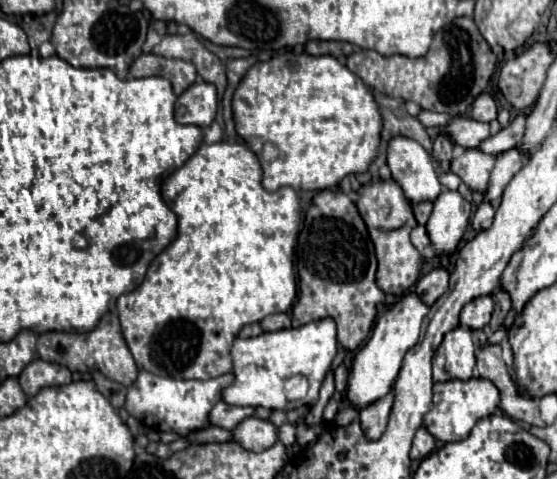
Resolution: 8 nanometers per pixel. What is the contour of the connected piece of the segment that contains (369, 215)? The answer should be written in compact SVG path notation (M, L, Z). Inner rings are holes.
M379 181L361 187L357 209L367 227L393 231L401 227L413 229L417 225L411 203L405 199L401 187L395 181Z

